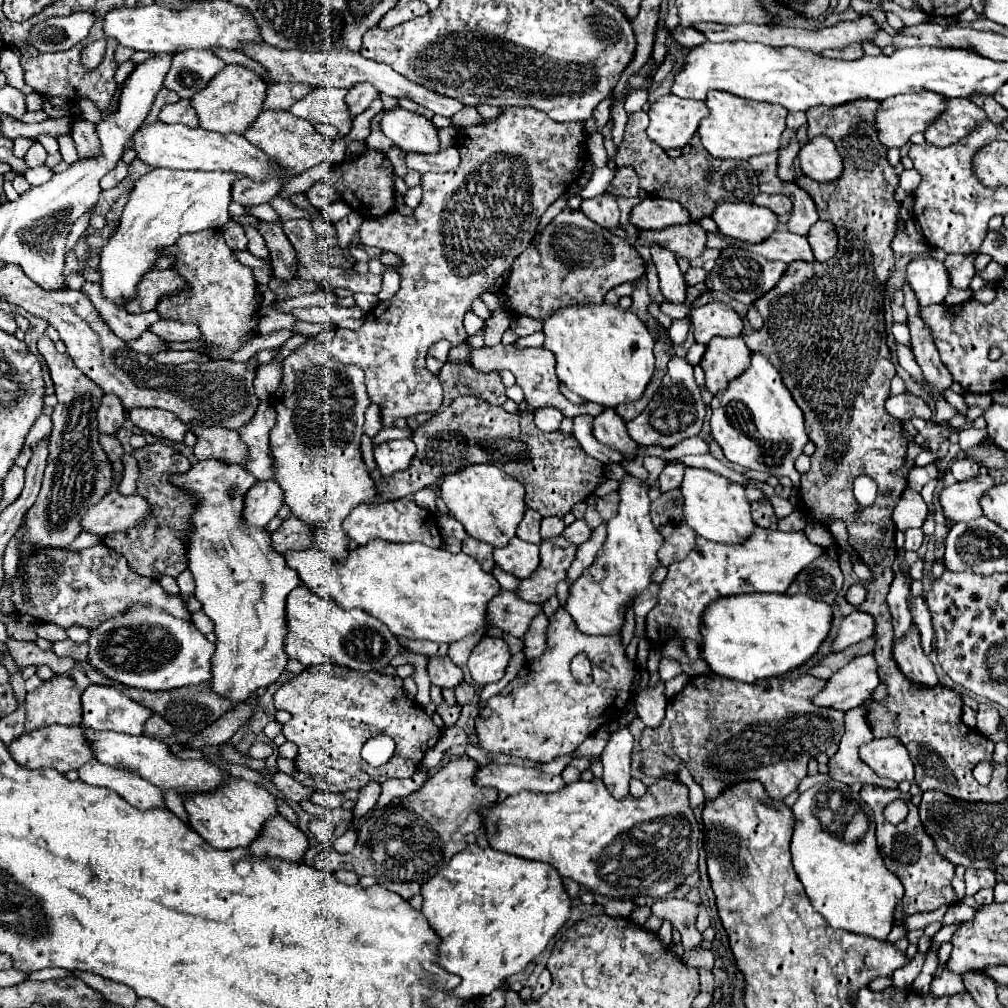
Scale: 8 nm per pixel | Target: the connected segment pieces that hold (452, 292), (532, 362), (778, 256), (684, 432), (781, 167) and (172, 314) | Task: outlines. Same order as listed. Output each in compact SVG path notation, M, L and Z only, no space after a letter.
M504 108L502 116L498 120L488 120L482 126L470 126L470 128L462 128L458 130L456 136L456 148L462 154L462 162L456 170L450 170L446 174L424 174L422 176L422 186L424 186L424 198L422 202L414 208L414 216L402 216L398 212L390 212L386 214L386 220L372 220L366 218L362 228L360 228L360 240L366 246L376 246L382 248L386 252L394 252L398 254L404 264L402 268L398 268L400 272L400 290L396 292L394 298L380 302L376 308L372 308L366 316L366 322L360 330L346 330L346 328L338 328L336 336L332 340L332 344L328 346L330 356L334 356L338 362L342 362L344 366L358 366L364 370L366 374L366 388L368 388L368 396L372 402L376 402L380 406L380 418L382 418L382 428L394 428L396 418L410 418L422 412L438 412L438 408L442 406L442 384L438 380L438 376L434 376L428 368L426 368L426 354L428 350L438 342L438 340L447 340L452 346L456 346L466 340L466 330L464 330L464 314L470 310L472 302L486 290L490 290L490 286L496 284L496 280L512 266L512 262L518 258L518 254L522 254L522 250L526 250L536 234L536 226L540 216L546 212L546 208L558 200L572 184L574 178L578 178L578 174L584 168L586 162L586 134L584 134L584 126L580 122L556 122L552 118L548 118L544 112L540 110L532 110L532 108Z
M498 344L492 348L482 346L482 348L472 352L470 364L476 370L500 370L500 372L510 370L516 376L516 384L524 390L526 402L534 408L552 406L570 418L574 418L578 414L598 416L604 410L600 404L594 404L594 402L588 402L584 406L576 406L560 392L560 382L558 382L558 376L554 372L554 354L550 354L550 350L546 350L546 348L516 348L516 344Z
M776 230L770 238L766 238L766 242L746 244L744 248L748 248L754 254L760 254L768 260L782 260L786 264L790 264L794 260L804 260L804 262L814 260L814 254L810 250L806 236L798 236L798 234L792 234L786 230Z
M672 358L668 362L668 372L662 380L662 386L658 388L658 392L654 394L654 398L650 400L650 404L646 406L646 410L628 422L628 434L634 442L638 442L640 446L676 446L678 442L682 442L684 438L696 436L702 428L702 420L704 420L704 402L698 390L698 384L694 382L694 374L692 374L692 366L682 360L682 358Z
M796 134L790 138L790 144L778 152L778 176L786 182L794 180L794 158L800 150L800 142Z
M220 230L184 234L174 246L164 250L164 254L178 256L174 268L190 284L190 294L170 296L156 306L164 318L196 324L204 334L204 342L218 346L216 350L208 350L208 354L216 358L230 356L242 346L240 340L248 332L258 332L258 308L254 306L256 280L252 268L246 268L232 258L232 252L226 246Z

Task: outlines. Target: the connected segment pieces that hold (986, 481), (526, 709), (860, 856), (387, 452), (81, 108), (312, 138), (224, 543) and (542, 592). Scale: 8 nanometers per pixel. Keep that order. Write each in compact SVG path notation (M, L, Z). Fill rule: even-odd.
M980 474L972 480L964 480L964 482L956 482L948 488L944 488L940 492L940 502L944 508L944 516L950 518L952 522L968 522L974 518L982 516L982 506L980 506L980 498L982 494L986 494L986 490L990 490L990 486L996 486L996 480L990 474Z
M558 608L558 612L550 618L548 628L548 648L546 652L524 664L524 668L518 672L518 676L502 690L502 694L492 696L486 704L486 708L478 714L476 730L478 730L478 742L488 752L502 752L502 754L514 754L524 756L534 762L550 762L558 756L574 752L592 732L598 730L598 716L608 712L610 716L616 716L626 710L632 692L630 684L634 678L636 666L626 660L622 640L620 636L590 636L582 634L576 626L576 622L570 618L570 614L564 608ZM584 652L588 660L592 662L592 684L578 684L570 674L570 660Z
M820 784L808 788L800 794L798 802L792 806L796 826L792 836L792 864L798 872L800 882L806 888L814 910L820 912L832 928L848 930L854 934L862 934L868 938L876 938L886 942L892 926L896 906L902 902L904 886L898 882L898 876L892 874L880 856L876 834L874 834L874 818L871 809L860 800L862 810L870 821L866 836L856 844L846 844L828 834L820 820L814 816L818 806L816 794L820 792Z
M410 438L404 440L394 440L394 442L384 442L374 448L374 458L378 464L378 470L386 474L396 474L402 470L408 470L412 458L414 458L414 442Z
M90 100L78 102L78 112L82 114L82 118L86 118L86 120L90 120L94 124L98 124L98 120L102 120L102 114L98 112L98 108Z
M264 110L256 118L256 122L246 130L244 136L254 146L264 150L274 162L284 166L290 176L306 172L308 168L312 168L316 164L322 164L328 158L330 146L332 146L332 142L322 132L318 132L318 128L314 124L310 124L308 120L302 120L302 118L296 118L288 110Z
M204 460L192 466L186 474L174 474L172 482L180 488L192 490L198 498L198 510L192 516L194 532L190 536L188 544L188 570L194 576L196 582L196 600L202 604L204 614L214 622L214 634L216 634L216 652L212 658L212 690L218 696L230 698L232 704L246 702L258 688L270 686L278 680L278 676L284 672L288 656L284 652L284 640L286 640L286 618L280 616L284 612L286 596L300 586L300 578L296 572L286 566L284 556L276 554L270 548L270 536L266 530L256 528L240 528L240 514L242 514L242 500L244 494L254 486L254 476L246 472L242 466L228 466L218 460Z
M566 536L542 538L540 542L540 566L534 576L520 582L518 596L528 602L544 604L548 598L556 596L558 582L566 580L566 572L576 558L576 546L566 542Z

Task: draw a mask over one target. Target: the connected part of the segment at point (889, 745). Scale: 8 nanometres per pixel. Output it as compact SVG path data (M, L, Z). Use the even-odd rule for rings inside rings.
M878 738L860 748L860 758L882 778L894 782L914 780L914 764L910 754L898 738Z

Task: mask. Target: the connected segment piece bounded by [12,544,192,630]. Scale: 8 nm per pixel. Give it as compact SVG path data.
M96 544L80 552L46 548L46 550L34 552L34 556L24 566L24 570L26 570L26 586L30 592L30 602L26 604L22 602L22 584L24 582L16 578L12 600L18 612L20 614L28 612L42 622L52 622L62 628L70 628L78 624L78 626L92 630L94 626L106 622L106 618L124 614L126 610L130 610L130 606L138 606L138 604L150 604L150 606L162 608L168 614L182 618L186 622L192 620L192 614L186 610L180 596L166 594L164 588L156 580L134 574L126 558L110 550L104 544Z

